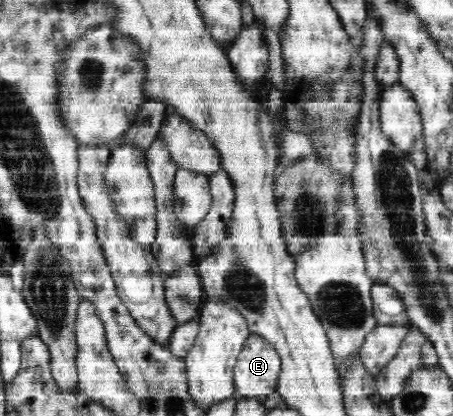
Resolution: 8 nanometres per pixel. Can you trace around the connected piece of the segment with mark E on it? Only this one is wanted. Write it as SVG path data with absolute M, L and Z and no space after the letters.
M250 334L234 368L236 396L242 399L268 396L277 390L281 366L280 355L272 344Z

